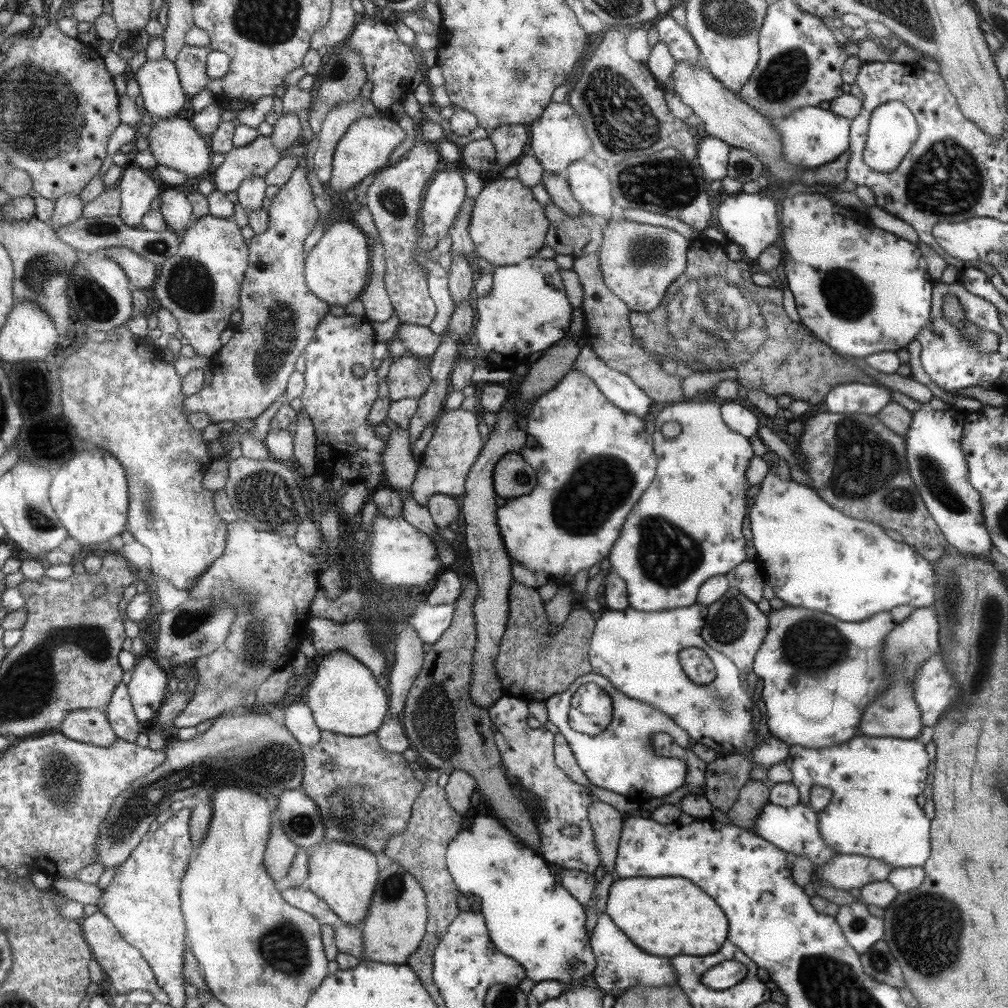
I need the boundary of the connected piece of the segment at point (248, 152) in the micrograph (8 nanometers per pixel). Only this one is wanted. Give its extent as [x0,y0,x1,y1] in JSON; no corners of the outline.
[209,135,305,194]

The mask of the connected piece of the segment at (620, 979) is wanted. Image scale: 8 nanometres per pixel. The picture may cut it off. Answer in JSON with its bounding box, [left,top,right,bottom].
[591,912,675,998]

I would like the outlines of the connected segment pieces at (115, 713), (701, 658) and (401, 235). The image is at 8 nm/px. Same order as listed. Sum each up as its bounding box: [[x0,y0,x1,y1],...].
[[106,684,141,743],[680,646,715,685],[362,136,437,326]]

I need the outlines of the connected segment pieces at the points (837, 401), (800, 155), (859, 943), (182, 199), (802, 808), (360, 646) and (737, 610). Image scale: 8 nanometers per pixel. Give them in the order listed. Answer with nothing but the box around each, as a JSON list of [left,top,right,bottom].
[[825,383,890,415],[774,106,850,169],[834,899,883,954],[160,188,194,235],[752,786,836,867],[306,616,385,677],[702,587,769,678]]

